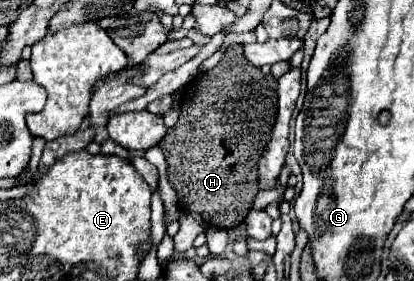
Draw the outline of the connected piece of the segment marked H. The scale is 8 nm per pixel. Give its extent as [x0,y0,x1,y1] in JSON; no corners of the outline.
[159,45,277,229]

